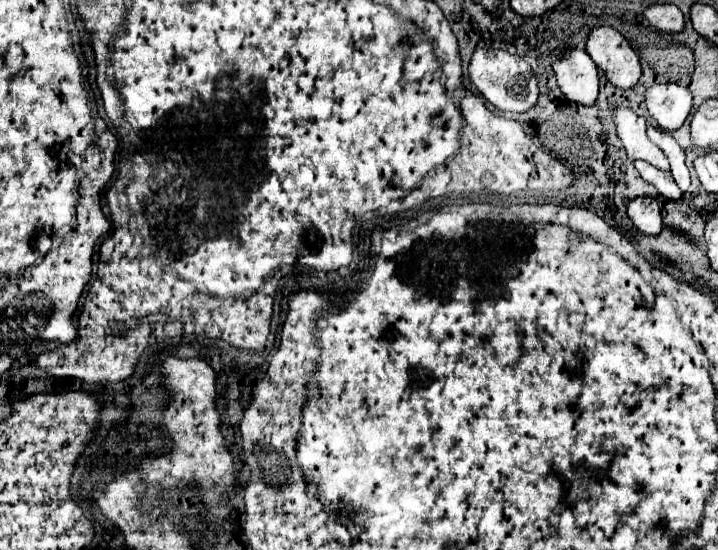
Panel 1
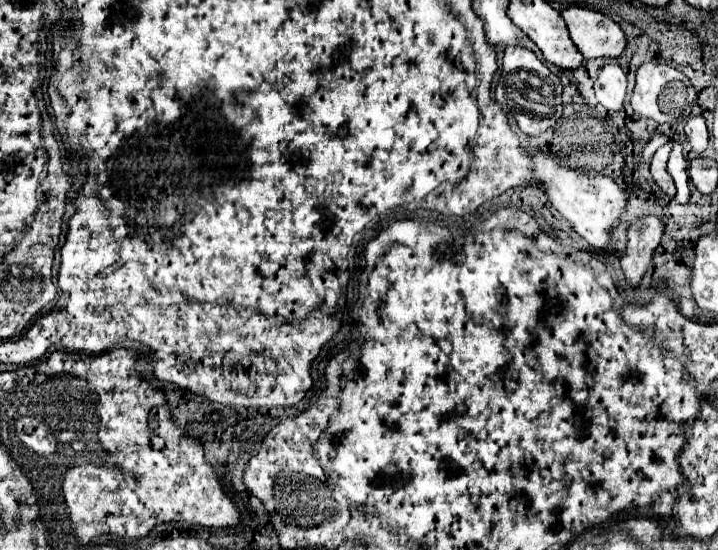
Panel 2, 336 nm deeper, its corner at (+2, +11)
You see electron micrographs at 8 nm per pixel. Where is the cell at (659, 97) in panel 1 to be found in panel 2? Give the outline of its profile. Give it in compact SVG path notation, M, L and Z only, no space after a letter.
M643 63L637 69L637 85L631 95L631 107L637 115L653 119L657 123L675 123L691 113L695 91L691 81L677 69L661 63Z

